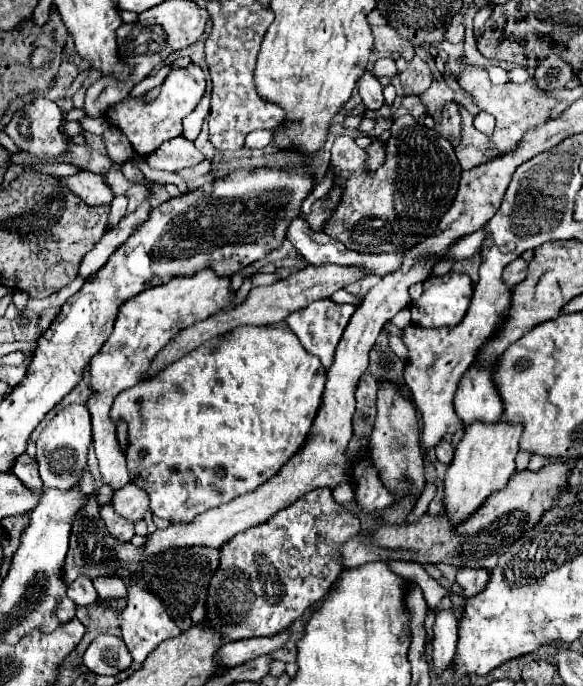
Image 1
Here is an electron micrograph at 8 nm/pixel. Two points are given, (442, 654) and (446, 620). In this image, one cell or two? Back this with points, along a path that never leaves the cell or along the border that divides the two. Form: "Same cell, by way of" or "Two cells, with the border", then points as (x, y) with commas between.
Same cell, by way of (445, 639)

